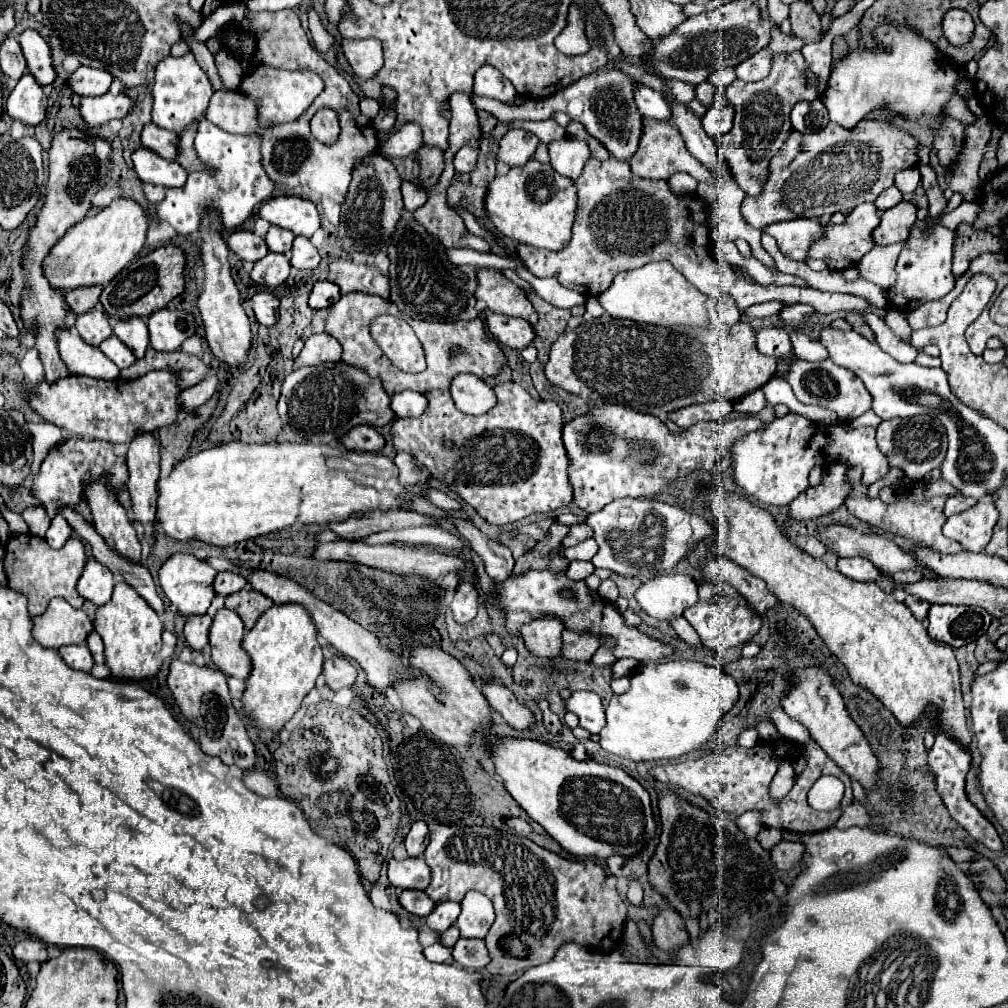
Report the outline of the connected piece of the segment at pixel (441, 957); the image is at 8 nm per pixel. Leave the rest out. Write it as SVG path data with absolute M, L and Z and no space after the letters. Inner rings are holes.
M439 942L433 944L433 946L429 946L429 948L425 948L425 956L427 956L431 962L443 962L443 964L453 964L453 962L455 962L451 952L453 952L451 948L447 948L447 946L439 944Z

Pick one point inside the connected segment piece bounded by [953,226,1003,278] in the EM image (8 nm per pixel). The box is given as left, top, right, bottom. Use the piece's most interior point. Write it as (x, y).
(969, 245)

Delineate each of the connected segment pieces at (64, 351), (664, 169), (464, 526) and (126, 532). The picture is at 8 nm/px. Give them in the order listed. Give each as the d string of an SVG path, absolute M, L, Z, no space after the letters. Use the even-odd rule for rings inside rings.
M57 328L55 340L59 356L65 362L69 374L81 374L101 380L115 380L119 376L119 368L103 352L99 352L99 348L85 344L77 336L75 328Z
M643 116L643 134L641 134L641 140L639 140L639 148L629 158L629 166L639 178L663 178L663 180L669 180L675 172L689 172L699 182L713 180L709 170L705 170L705 166L689 154L689 150L685 148L685 142L681 140L681 134L677 132L677 128L671 122L645 118L645 116Z
M447 516L447 520L457 528L457 532L471 542L471 548L483 558L485 564L485 572L489 574L489 578L493 580L505 580L505 576L509 576L513 572L515 560L511 556L511 550L499 542L491 542L485 534L481 534L475 524L471 520L463 520L463 518L455 518L455 516Z
M93 484L93 488L89 488L89 506L93 510L93 524L107 546L127 560L141 562L141 544L117 496L113 496L109 488Z

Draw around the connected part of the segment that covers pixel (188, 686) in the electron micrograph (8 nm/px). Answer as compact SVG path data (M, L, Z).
M173 660L167 684L169 684L183 716L199 728L199 746L205 754L219 756L225 764L229 764L229 760L235 760L233 764L239 766L241 770L249 770L255 764L255 752L253 752L253 744L247 736L245 722L231 704L229 688L227 688L225 676L221 672L211 670L207 666L199 668L195 664Z

